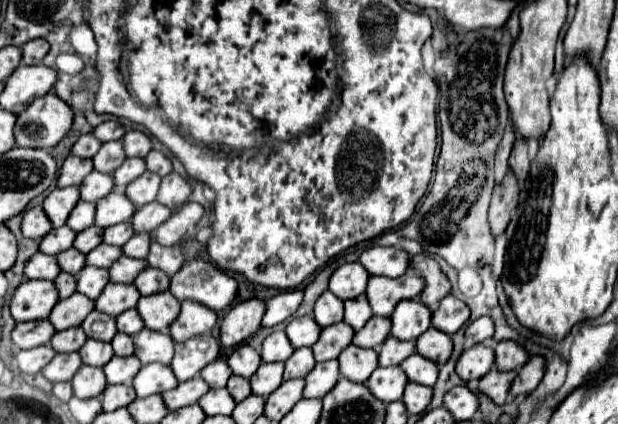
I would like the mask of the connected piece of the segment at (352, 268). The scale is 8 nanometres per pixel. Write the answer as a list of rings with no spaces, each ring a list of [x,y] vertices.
[[[344,263],[340,265],[328,283],[328,289],[342,301],[358,297],[366,291],[366,281],[368,281],[368,273],[366,269],[362,269],[362,265],[358,263]]]

